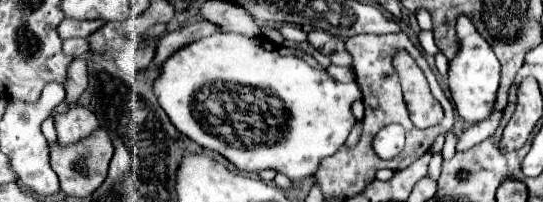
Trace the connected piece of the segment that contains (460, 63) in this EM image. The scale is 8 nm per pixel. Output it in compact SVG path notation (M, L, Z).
M459 17L457 21L457 37L461 43L459 53L455 59L449 63L449 91L453 97L453 103L457 107L457 113L467 121L467 123L479 123L487 119L493 113L497 89L499 89L499 71L501 65L491 49L491 45L477 33L477 29L471 25L467 17Z

